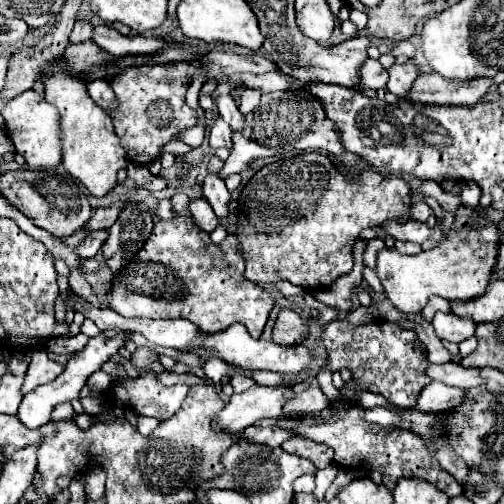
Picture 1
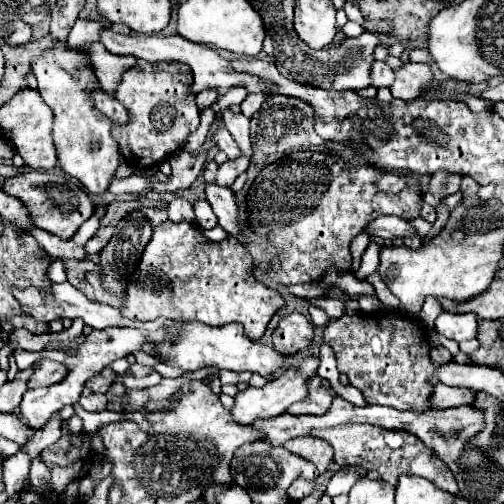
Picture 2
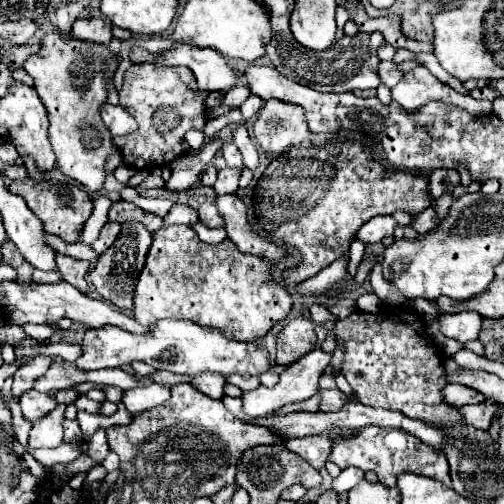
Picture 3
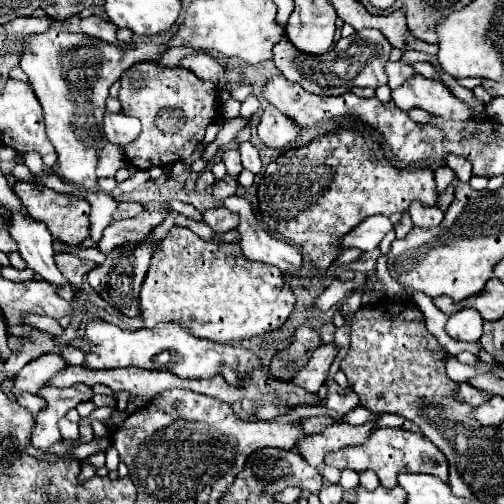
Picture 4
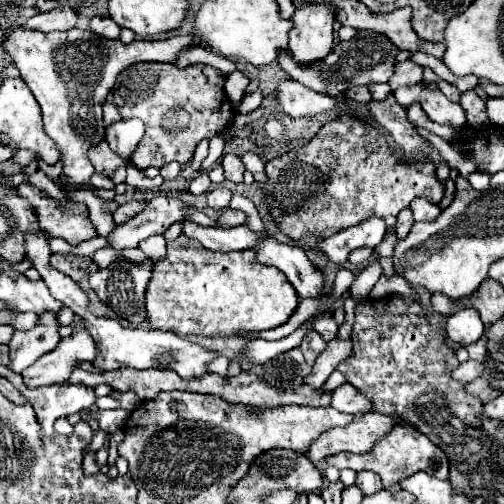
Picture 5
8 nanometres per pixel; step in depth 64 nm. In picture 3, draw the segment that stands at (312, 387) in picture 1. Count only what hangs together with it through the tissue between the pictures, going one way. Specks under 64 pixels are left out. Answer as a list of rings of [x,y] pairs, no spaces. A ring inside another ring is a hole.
[[[338,388],[334,390],[320,390],[322,392],[322,404],[320,404],[320,412],[338,412],[342,410],[348,402],[354,402],[354,394],[346,396],[342,394]]]

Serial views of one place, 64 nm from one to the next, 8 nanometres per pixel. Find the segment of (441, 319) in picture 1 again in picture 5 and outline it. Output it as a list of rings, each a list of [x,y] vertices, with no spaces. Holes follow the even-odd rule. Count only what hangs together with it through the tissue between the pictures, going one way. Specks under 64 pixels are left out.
[[[460,310],[446,322],[446,332],[452,342],[458,344],[472,344],[480,340],[484,332],[484,324],[476,310]]]

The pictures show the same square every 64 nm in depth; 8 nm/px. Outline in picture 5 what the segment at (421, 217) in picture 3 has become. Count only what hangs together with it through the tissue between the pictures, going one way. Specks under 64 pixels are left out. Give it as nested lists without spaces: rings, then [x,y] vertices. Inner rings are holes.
[[[416,198],[410,208],[414,212],[414,220],[434,220],[440,214],[440,208],[436,204],[430,204],[426,198]]]

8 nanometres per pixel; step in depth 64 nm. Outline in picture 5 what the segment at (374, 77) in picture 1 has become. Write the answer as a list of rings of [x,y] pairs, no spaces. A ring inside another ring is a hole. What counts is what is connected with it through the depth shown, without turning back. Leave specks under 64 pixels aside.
[[[406,60],[406,62],[398,62],[396,64],[396,70],[392,74],[392,78],[388,80],[390,88],[396,90],[400,86],[412,86],[412,84],[420,84],[422,82],[422,72],[424,68],[412,60]]]

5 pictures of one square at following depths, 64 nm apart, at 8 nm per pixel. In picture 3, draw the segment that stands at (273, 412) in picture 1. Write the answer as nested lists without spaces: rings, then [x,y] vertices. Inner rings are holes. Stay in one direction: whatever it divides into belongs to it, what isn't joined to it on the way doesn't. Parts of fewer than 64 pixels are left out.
[[[316,348],[312,350],[310,354],[306,354],[302,360],[294,362],[292,366],[284,368],[284,372],[280,374],[280,384],[276,384],[274,388],[256,388],[252,392],[246,392],[242,394],[242,400],[244,400],[244,414],[250,416],[250,418],[258,418],[258,416],[266,416],[274,410],[280,410],[282,406],[286,404],[292,404],[292,402],[298,402],[298,400],[306,400],[310,396],[314,396],[318,392],[318,380],[320,376],[324,374],[324,370],[328,368],[330,364],[330,358],[332,354],[324,352],[322,348]]]

